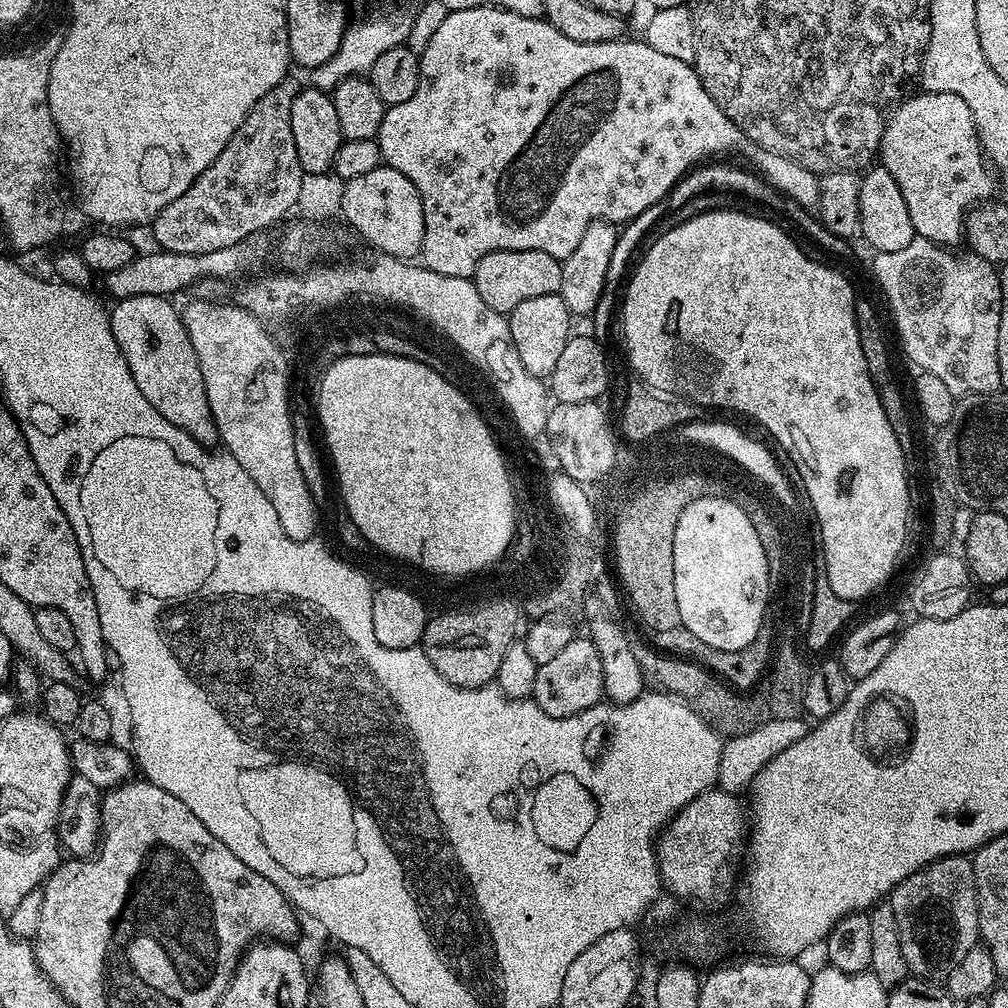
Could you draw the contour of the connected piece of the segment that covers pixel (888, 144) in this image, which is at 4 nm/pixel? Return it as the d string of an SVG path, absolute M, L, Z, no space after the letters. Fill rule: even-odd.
M953 92L917 93L901 100L887 117L878 160L898 182L916 236L941 246L956 246L952 244L964 240L965 216L977 204L993 199L998 180L985 157L970 106Z

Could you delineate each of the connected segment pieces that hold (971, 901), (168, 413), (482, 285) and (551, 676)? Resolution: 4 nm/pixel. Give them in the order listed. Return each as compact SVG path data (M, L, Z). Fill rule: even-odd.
M967 855L947 856L941 860L930 862L922 870L910 874L910 878L903 880L903 882L890 893L890 903L894 910L894 918L898 922L898 938L902 938L902 958L906 958L906 966L913 977L922 980L931 980L933 982L943 981L950 974L950 970L954 970L954 966L958 966L958 962L962 962L962 958L966 958L966 954L970 954L970 950L977 947L978 941L980 940L980 927L978 926L979 901L976 896L976 879L974 878L972 861Z
M139 296L117 300L111 305L110 319L114 342L118 342L122 358L126 358L126 366L130 366L130 374L134 374L134 382L138 382L138 390L146 397L146 402L166 418L166 422L174 422L186 434L190 434L200 444L212 446L217 443L216 423L210 410L210 402L204 393L204 379L198 366L198 354L194 354L194 346L188 337L184 318L179 307L172 305L167 296Z
M498 250L494 254L486 254L486 258L478 262L476 273L470 279L478 294L482 294L482 302L486 302L490 310L507 314L514 310L514 306L530 298L559 293L562 286L562 263L550 258L550 254L542 254L542 250Z
M573 638L558 655L550 658L550 662L539 665L534 678L534 690L531 699L536 701L550 718L565 720L574 714L582 714L582 710L590 710L595 704L605 699L604 675L602 674L602 658L587 638Z

